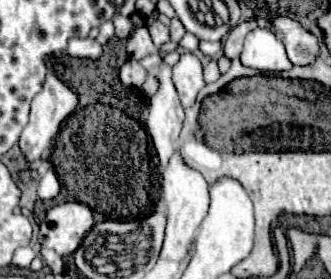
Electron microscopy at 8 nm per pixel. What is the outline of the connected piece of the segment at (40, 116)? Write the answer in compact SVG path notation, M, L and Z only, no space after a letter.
M49 72L45 76L45 80L43 80L43 90L31 102L29 124L25 126L25 130L21 134L21 140L19 140L21 152L27 158L27 162L35 162L37 158L43 156L43 152L51 146L51 140L57 136L57 132L61 128L61 122L67 120L73 114L73 110L77 108L77 104L79 104L77 94L73 90L69 90L55 74Z

